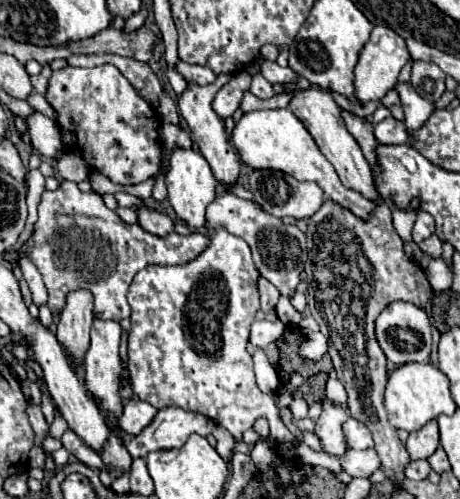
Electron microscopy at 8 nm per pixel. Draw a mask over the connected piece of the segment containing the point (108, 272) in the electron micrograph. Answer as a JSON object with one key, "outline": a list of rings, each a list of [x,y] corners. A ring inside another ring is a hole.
{"outline":[[[62,181],[58,189],[44,191],[38,205],[38,221],[30,239],[16,251],[16,259],[26,255],[42,273],[48,287],[48,307],[52,315],[60,313],[66,305],[66,297],[72,291],[86,289],[94,295],[94,317],[122,321],[130,317],[130,305],[126,301],[132,277],[146,265],[184,265],[196,259],[210,239],[204,233],[194,231],[184,237],[172,233],[168,237],[156,237],[144,231],[140,225],[124,223],[116,211],[110,211],[102,195],[96,191],[80,191],[76,183]]]}

